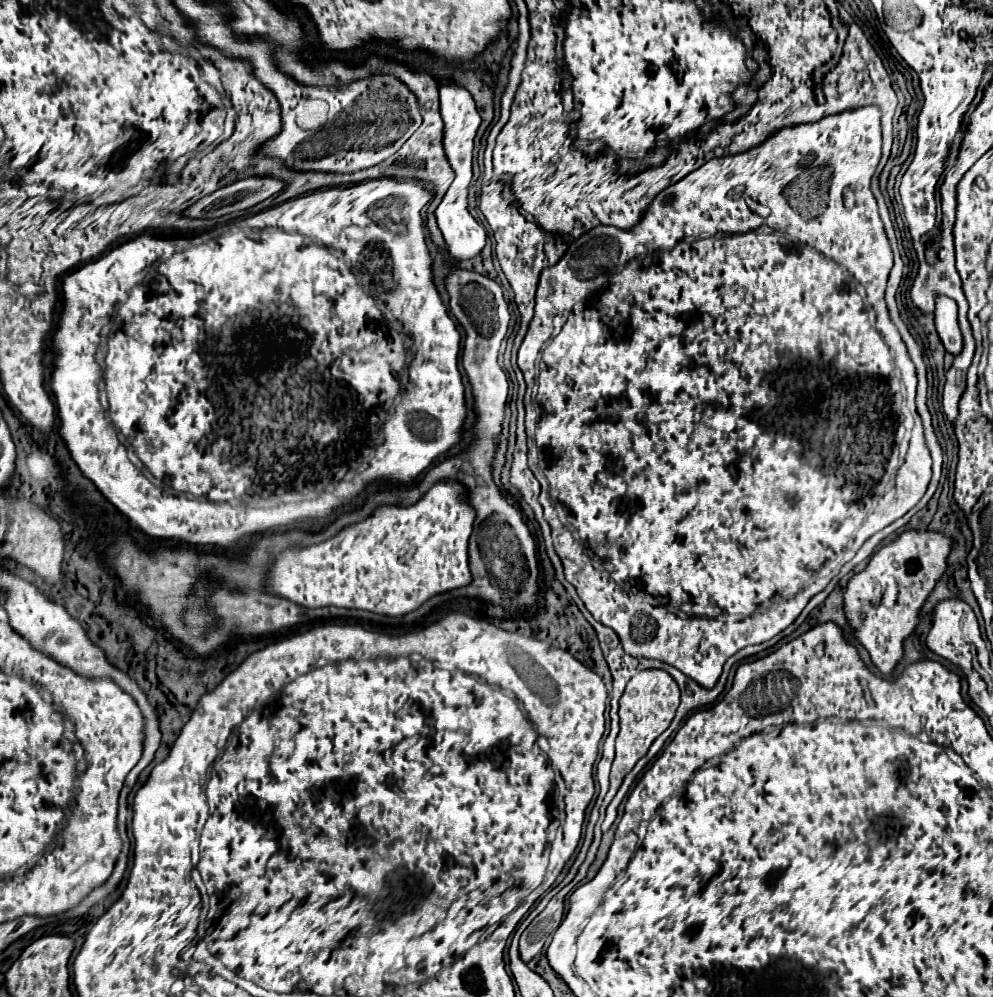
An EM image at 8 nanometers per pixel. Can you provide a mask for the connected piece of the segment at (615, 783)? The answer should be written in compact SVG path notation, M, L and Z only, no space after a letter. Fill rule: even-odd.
M656 668L640 670L628 682L628 686L620 698L620 734L616 738L616 758L612 762L612 772L610 772L610 790L604 798L602 810L606 810L606 806L616 796L624 776L648 752L650 744L670 726L678 704L680 704L680 688L678 688L676 680L672 680L672 676L664 670L656 670Z

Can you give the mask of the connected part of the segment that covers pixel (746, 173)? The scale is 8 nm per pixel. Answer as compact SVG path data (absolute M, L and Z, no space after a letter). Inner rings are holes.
M860 108L860 110L854 110L854 112L844 112L844 114L836 114L836 116L828 116L828 118L824 118L824 120L820 120L820 122L816 122L816 124L802 124L802 126L794 126L794 128L782 128L782 130L780 130L780 132L776 132L776 134L774 134L774 136L770 136L770 138L768 138L768 140L766 140L766 142L764 142L764 144L760 144L760 146L758 146L758 148L752 148L752 150L750 150L750 152L742 152L742 154L734 154L734 156L722 156L722 158L714 158L714 160L710 160L710 162L706 162L706 164L704 164L704 166L700 166L700 168L698 168L698 170L694 170L694 172L690 172L690 174L688 174L688 176L686 176L686 178L682 178L682 180L680 180L680 182L676 182L676 184L672 184L672 186L668 186L668 188L666 188L666 190L662 190L662 192L660 192L660 194L658 194L658 196L656 196L656 198L654 198L654 202L652 202L652 204L650 204L650 208L648 208L648 214L644 214L644 218L642 218L642 222L640 222L640 224L638 224L638 226L636 226L636 228L632 228L632 230L630 230L630 232L624 232L624 230L618 230L618 228L614 228L614 226L596 226L596 228L592 228L592 230L588 230L588 232L586 232L586 234L582 234L582 236L580 236L580 238L578 238L578 240L574 240L574 242L572 242L572 244L570 244L570 248L568 248L568 252L566 252L566 254L564 254L564 258L562 258L562 260L560 260L560 262L558 262L558 264L556 264L556 266L552 266L552 268L546 268L546 270L544 270L544 272L542 272L542 276L540 276L540 284L538 284L538 292L536 292L536 312L534 312L534 318L532 318L532 322L530 322L530 328L528 328L528 332L526 332L526 338L524 338L524 342L522 342L522 346L520 346L520 348L519 348L519 350L518 350L518 354L517 354L517 364L518 364L518 366L519 366L519 368L520 368L520 369L521 369L521 371L522 371L522 373L523 373L523 376L524 376L524 379L525 379L525 382L526 382L526 385L527 385L527 388L526 388L526 390L534 390L534 396L532 396L532 400L536 400L536 404L540 404L540 412L538 412L538 418L536 418L536 446L538 446L538 456L528 456L528 465L529 465L529 468L530 468L530 469L531 469L531 470L532 470L532 472L533 472L533 474L534 474L534 476L535 476L535 477L536 477L536 479L537 479L537 480L538 480L538 481L539 481L539 483L540 483L540 484L541 484L541 493L540 493L540 496L539 496L539 502L540 502L540 504L541 504L541 506L542 506L542 507L543 507L543 515L544 515L544 518L545 518L545 520L546 520L546 521L547 521L547 522L548 522L548 524L550 524L550 528L552 528L552 540L554 540L554 548L556 548L556 552L558 552L558 556L560 556L560 558L562 558L562 564L564 564L564 572L566 572L566 580L568 580L568 582L570 582L570 584L574 584L574 588L576 588L576 592L578 592L578 596L580 596L580 598L582 598L582 602L584 602L584 604L586 604L586 608L588 608L588 612L590 612L590 614L592 614L592 616L594 616L594 618L596 618L596 620L598 620L598 622L600 622L600 624L604 624L604 626L608 626L608 628L612 628L612 630L614 630L614 632L616 632L616 634L618 634L618 638L620 638L620 642L622 642L622 646L624 646L624 650L626 650L626 652L628 652L628 654L632 654L632 656L646 656L646 658L656 658L656 660L662 660L662 662L668 662L668 664L670 664L670 666L674 666L674 668L678 668L678 670L680 670L680 672L684 672L684 674L686 674L686 676L688 676L688 678L692 678L692 680L694 680L694 682L698 682L698 684L700 684L700 686L704 686L704 688L712 688L712 686L714 686L714 684L716 684L716 682L718 682L718 678L720 678L720 674L722 674L722 666L724 666L724 662L726 662L726 660L728 660L728 658L730 658L730 656L732 656L732 654L736 654L736 652L738 652L738 650L742 650L742 648L746 648L746 646L750 646L750 644L762 644L762 642L766 642L766 640L770 640L770 638L774 638L774 636L776 636L776 634L780 634L780 632L782 632L782 630L784 630L784 628L788 628L788 626L790 626L790 624L792 624L792 622L794 622L794 620L796 620L796 618L798 618L798 616L800 616L800 612L802 612L802 610L804 610L804 606L806 606L806 604L808 604L808 600L810 600L810 598L812 598L812 596L814 596L814 594L818 594L818 593L819 593L819 592L821 592L821 591L823 591L823 590L824 590L824 589L825 589L825 587L826 587L826 586L827 586L827 585L828 585L828 584L829 584L829 582L830 582L830 580L832 580L832 578L834 578L834 577L835 577L835 576L837 576L837 575L838 575L838 572L840 572L840 568L842 568L842 566L843 566L843 565L844 565L844 564L845 564L845 563L847 563L847 562L848 562L848 560L852 560L852 558L854 558L854 554L856 554L856 552L858 552L858 550L860 550L860 546L862 546L862 544L864 544L864 542L866 542L866 540L868 540L868 538L869 538L869 537L871 537L871 536L872 536L872 534L875 534L875 533L876 533L876 532L878 532L878 531L880 531L880 530L882 530L882 528L884 528L884 526L888 526L888 524L892 524L892 522L894 522L894 520L898 520L898 518L902 518L902 516L904 516L904 514L906 514L906 512L908 512L908 510L912 510L912 508L914 508L914 506L916 506L916 504L918 504L918 500L920 500L920 496L922 496L922 494L924 494L924 492L926 492L926 486L928 486L928 482L930 482L930 476L932 476L932 470L930 470L930 466L932 466L932 460L930 460L930 452L928 452L928 448L926 448L926 444L924 444L924 430L922 430L922 428L920 428L920 432L912 432L912 438L911 438L911 436L908 436L908 432L904 432L904 436L902 436L902 428L904 428L904 426L902 426L902 420L904 420L904 416L902 416L902 402L904 402L904 398L902 398L902 392L900 392L900 380L898 380L898 378L896 378L896 386L894 386L894 382L892 382L892 378L894 378L894 360L892 360L892 356L890 356L890 350L888 350L888 346L886 346L886 344L884 344L884 340L888 340L888 338L900 338L900 334L898 334L898 329L897 329L897 327L896 327L896 326L895 326L895 325L894 325L894 324L893 324L893 322L892 322L892 321L891 321L891 320L888 320L888 310L886 310L886 302L884 302L884 290L886 290L886 280L888 280L888 272L890 272L890 268L892 268L892 264L894 264L894 262L892 262L892 250L890 250L890 244L888 244L888 238L886 238L886 234L884 234L884 226L882 226L882 220L880 220L880 216L879 216L879 209L878 209L878 205L877 205L877 201L876 201L876 198L874 198L874 196L872 196L872 192L870 192L870 178L872 178L872 174L874 174L874 170L876 170L876 166L878 166L878 162L880 162L880 146L882 146L882 136L880 136L880 110L878 110L878 108ZM798 176L800 176L800 192L798 192L798 194L784 194L784 190L786 190L786 188L788 188L788 186L790 186L790 184L792 184L792 182L794 182L794 180L796 180L796 178L798 178ZM732 194L746 194L746 196L750 196L750 198L752 198L752 200L756 200L756 202L758 202L758 204L762 204L762 206L766 206L766 208L770 208L770 216L768 216L768 218L766 218L766 220L762 220L762 218L758 218L758 216L756 216L756 214L752 214L752 212L750 212L750 210L748 210L748 206L746 206L746 196L732 196ZM762 222L764 222L764 224L766 224L766 226L770 226L770 228L772 228L772 230L774 230L774 232L772 232L772 234L768 234L768 236L764 236L764 234L762 234L762 232L754 232L754 230L758 230L758 228L760 228L760 226L762 226ZM664 244L676 244L676 246L672 246L672 248L670 248L670 250L660 250L660 248L664 248ZM640 602L646 602L646 604L648 604L648 606L644 606L644 608L640 608ZM640 610L644 610L644 612L646 612L646 610L652 610L652 612L651 612L651 614L650 614L650 616L651 616L651 617L652 617L652 618L653 618L653 619L654 619L654 620L656 620L656 623L657 623L657 631L656 631L656 634L655 634L655 636L654 636L654 626L644 626L644 616L642 616L642 618L640 618ZM671 612L684 612L684 616L681 616L681 617L679 617L679 616L677 616L677 615L676 615L676 614L674 614L674 613L671 613ZM729 614L740 614L740 616L744 616L744 619L742 619L742 620L736 620L736 621L733 621L733 616L732 616L732 615L729 615Z

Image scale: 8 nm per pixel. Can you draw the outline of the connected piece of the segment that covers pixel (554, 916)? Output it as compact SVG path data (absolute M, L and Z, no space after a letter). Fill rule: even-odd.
M586 860L586 862L580 866L576 878L574 878L568 886L564 886L564 888L548 902L548 906L540 912L540 916L536 916L536 918L530 922L530 926L526 928L526 932L522 934L522 938L520 938L520 956L522 956L524 962L530 962L530 960L542 950L546 938L560 926L560 922L562 922L562 918L564 918L564 896L584 878L584 872L586 872L586 866L588 866L588 864L590 864L590 860Z

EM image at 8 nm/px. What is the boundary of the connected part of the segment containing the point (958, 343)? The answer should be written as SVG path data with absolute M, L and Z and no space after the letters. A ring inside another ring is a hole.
M936 296L936 310L934 310L934 322L938 336L950 354L958 354L962 350L962 334L958 328L958 306L948 296Z

